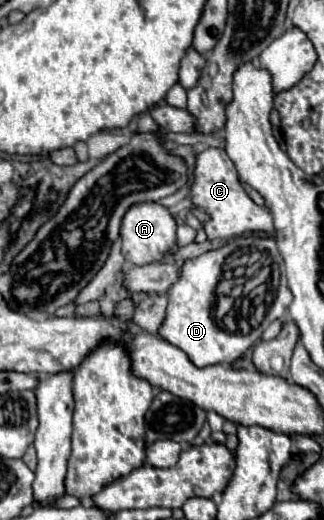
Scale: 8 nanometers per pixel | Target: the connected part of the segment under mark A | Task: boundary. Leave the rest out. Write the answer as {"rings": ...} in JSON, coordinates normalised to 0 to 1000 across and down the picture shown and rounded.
{"rings":[[[438,388],[414,392],[370,435],[377,454],[377,488],[395,504],[420,512],[451,512],[469,504],[506,504],[519,488],[543,477],[543,427],[525,415],[519,400],[481,392],[481,388]]]}

